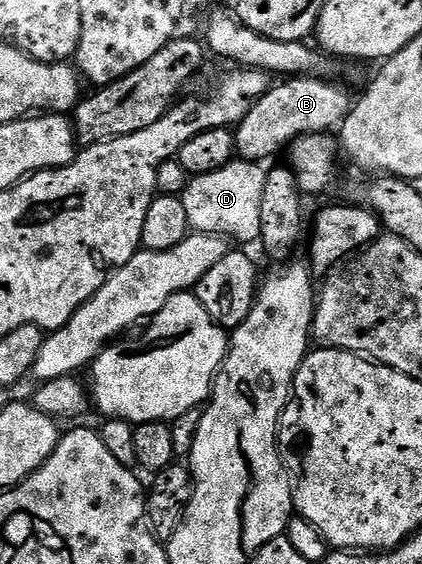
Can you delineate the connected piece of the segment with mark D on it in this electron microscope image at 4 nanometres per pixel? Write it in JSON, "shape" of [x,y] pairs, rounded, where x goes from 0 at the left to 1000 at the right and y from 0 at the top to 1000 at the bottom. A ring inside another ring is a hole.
{"shape":[[[557,280],[521,301],[502,301],[502,309],[453,312],[434,337],[429,351],[436,358],[436,379],[445,379],[445,394],[462,413],[483,418],[521,418],[538,427],[566,426],[573,433],[592,433],[616,420],[616,358],[626,353],[626,323],[633,300],[600,284]]]}

